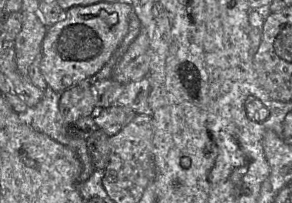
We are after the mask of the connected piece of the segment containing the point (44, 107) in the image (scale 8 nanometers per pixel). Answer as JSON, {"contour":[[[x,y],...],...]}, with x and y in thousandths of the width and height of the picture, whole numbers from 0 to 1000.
{"contour":[[[168,424],[147,448],[151,468],[140,498],[116,527],[96,527],[92,547],[79,557],[82,591],[116,640],[164,665],[182,690],[229,719],[260,754],[281,813],[271,901],[284,897],[325,837],[295,690],[236,665],[233,621],[216,606],[202,557],[209,458],[188,453]]]}

